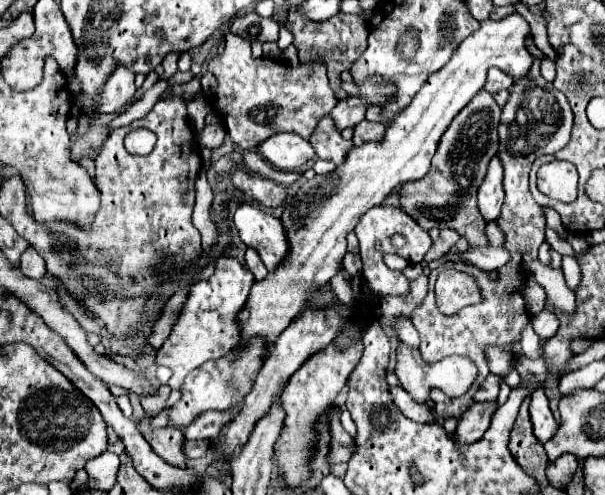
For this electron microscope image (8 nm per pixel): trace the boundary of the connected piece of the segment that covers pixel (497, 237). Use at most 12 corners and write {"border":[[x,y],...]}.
{"border":[[496,223],[486,225],[490,245],[502,247],[506,241]]}

